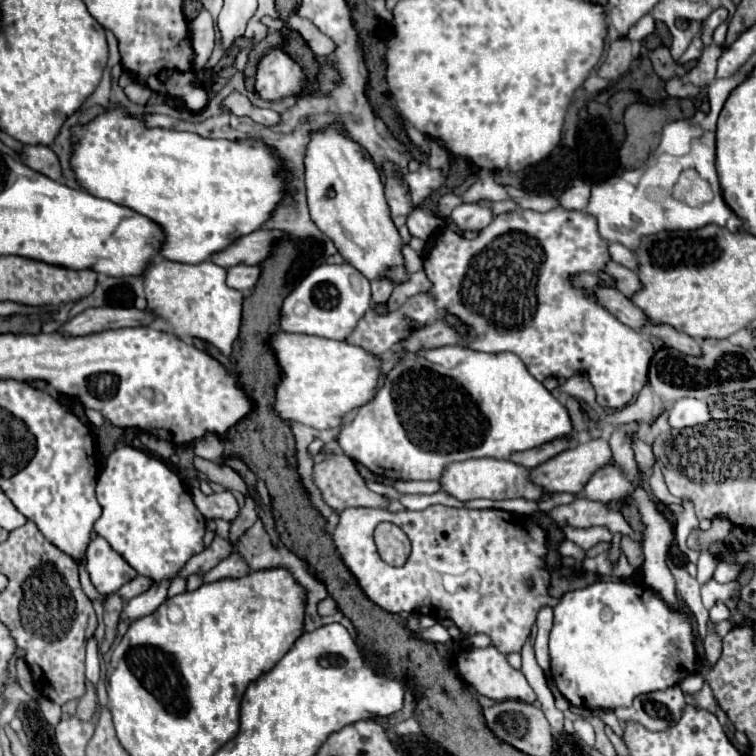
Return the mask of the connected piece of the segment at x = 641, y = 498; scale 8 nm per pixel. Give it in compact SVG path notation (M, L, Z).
M637 486L637 490L631 494L635 498L635 504L641 512L641 518L643 518L643 524L645 524L645 532L643 532L643 552L645 552L645 564L643 564L643 580L645 584L655 590L659 594L659 598L671 606L671 608L679 608L677 606L677 592L675 592L675 580L673 580L673 574L669 572L667 564L665 564L665 554L667 554L667 548L669 548L669 542L673 540L673 530L667 522L667 518L663 514L657 512L653 500L647 496L647 492Z

